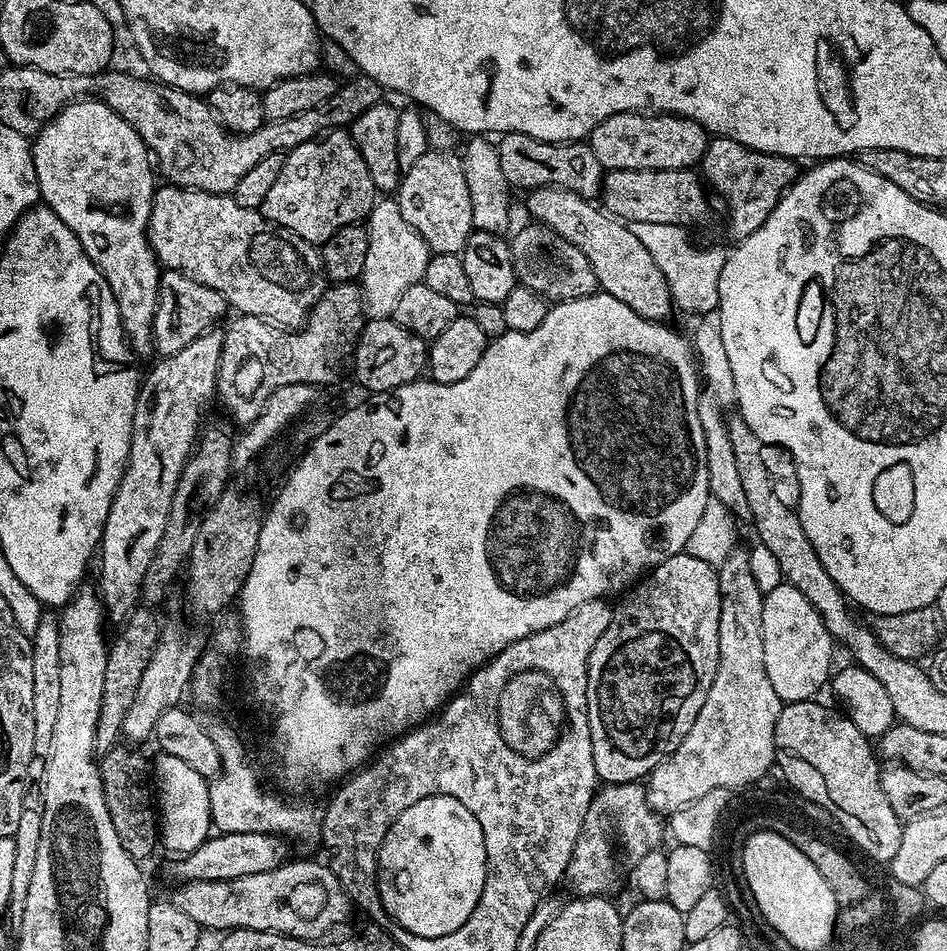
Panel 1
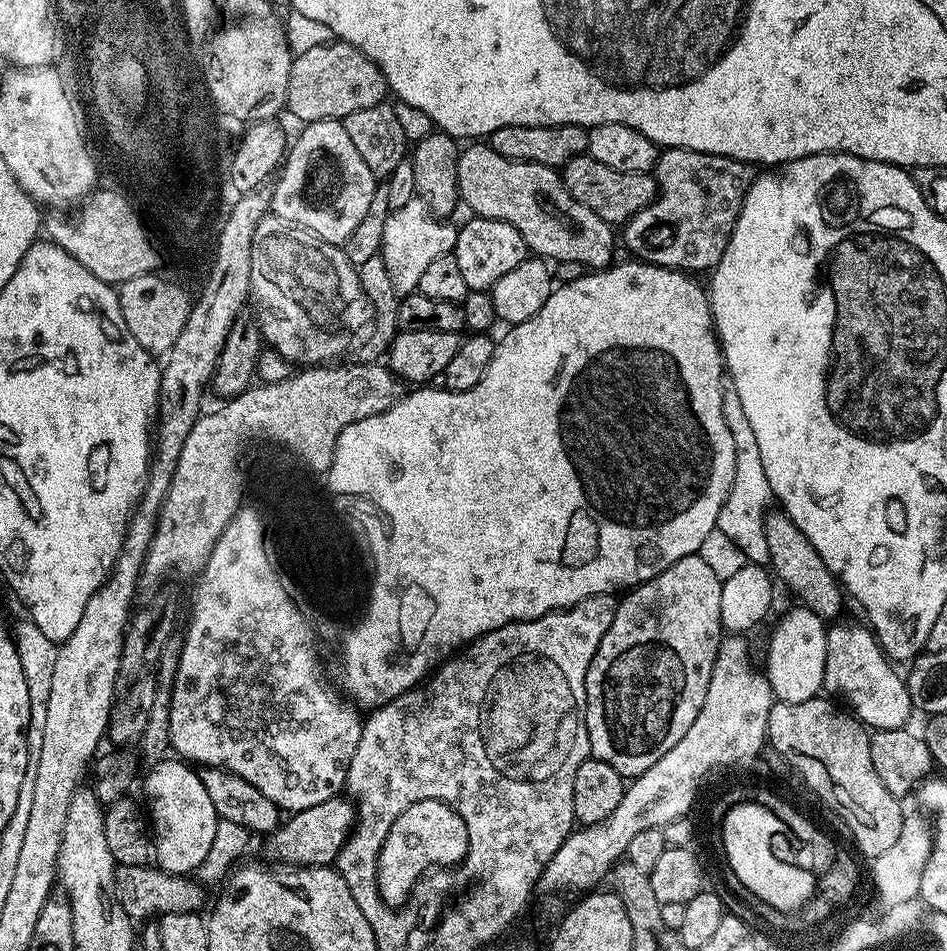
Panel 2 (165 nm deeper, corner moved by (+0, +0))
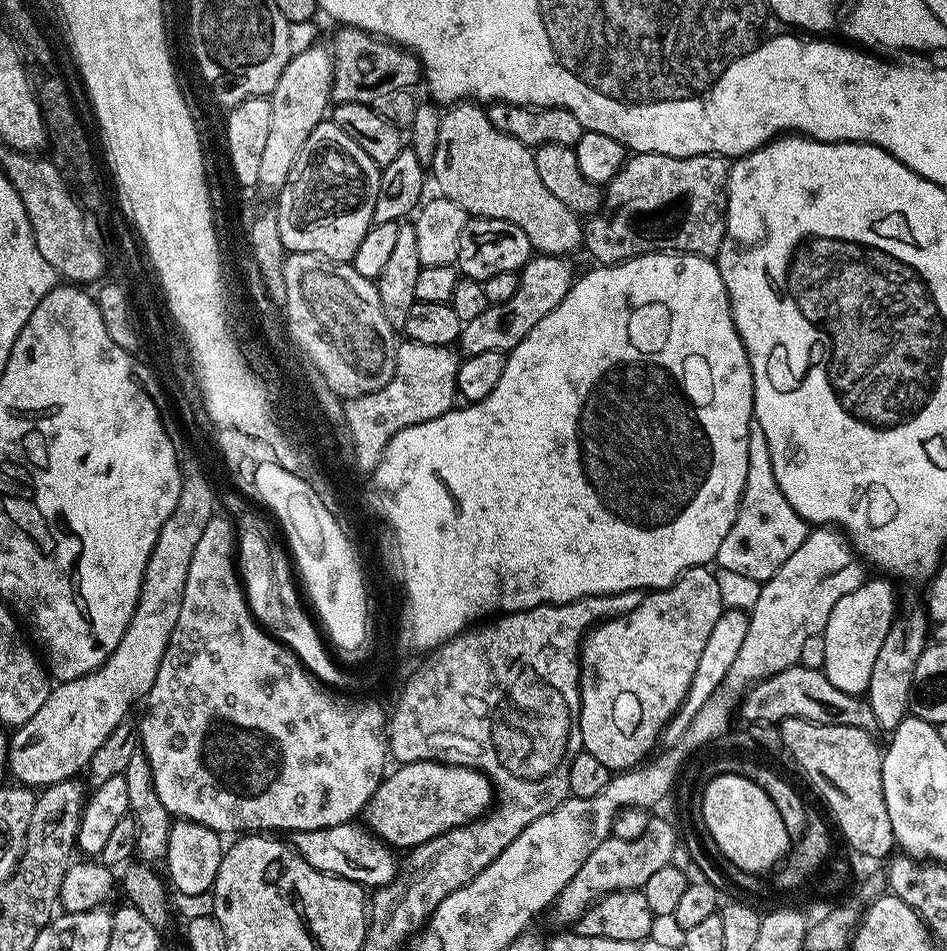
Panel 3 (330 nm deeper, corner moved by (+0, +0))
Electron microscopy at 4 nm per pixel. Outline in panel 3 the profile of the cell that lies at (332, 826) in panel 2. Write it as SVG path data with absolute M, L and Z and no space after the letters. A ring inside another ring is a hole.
M419 760L413 764L400 764L397 769L397 772L389 771L380 781L378 790L374 790L366 809L367 827L371 828L375 836L380 836L391 844L393 849L412 850L451 828L462 827L479 820L493 807L492 781L478 768L467 768L461 764L442 764L439 760Z

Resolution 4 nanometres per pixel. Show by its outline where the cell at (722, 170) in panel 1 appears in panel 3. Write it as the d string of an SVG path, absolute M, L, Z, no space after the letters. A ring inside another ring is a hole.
M650 151L637 152L629 155L624 161L624 165L618 170L618 174L613 180L609 180L606 191L602 196L600 211L587 217L584 224L583 247L588 248L588 252L593 256L593 261L601 265L621 264L624 260L633 260L635 256L645 256L651 252L691 252L693 256L715 257L720 251L724 241L724 231L726 230L726 218L728 217L728 173L730 164L723 156L667 156L666 154L654 154Z

